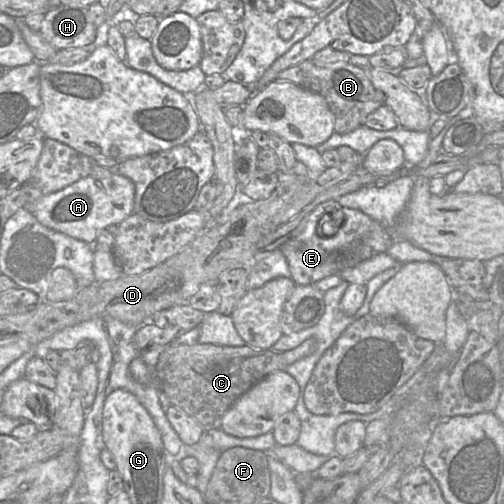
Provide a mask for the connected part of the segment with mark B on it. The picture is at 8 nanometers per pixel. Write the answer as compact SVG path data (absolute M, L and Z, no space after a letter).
M309 59L284 69L277 75L276 80L293 82L324 97L334 115L334 132L339 134L349 133L363 125L364 119L370 113L385 104L385 95L374 87L369 78L368 69L349 62L338 62L328 67L318 67Z

